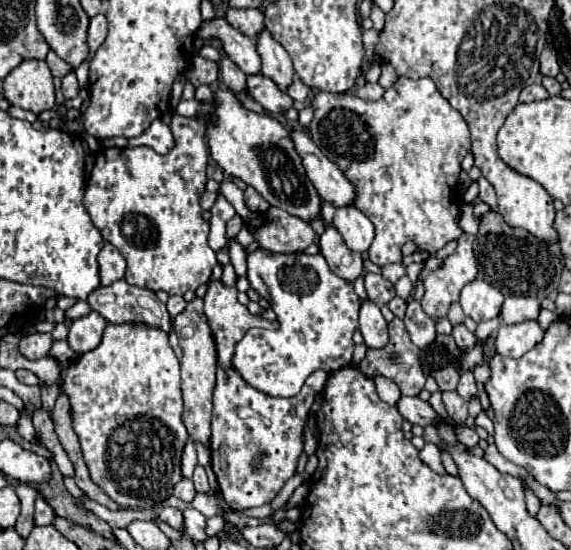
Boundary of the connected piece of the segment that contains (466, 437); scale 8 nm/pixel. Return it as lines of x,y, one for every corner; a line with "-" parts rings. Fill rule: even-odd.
452,422
452,426
454,426
454,430
456,430
456,436
460,438
460,442
464,444
464,446
468,446
468,448
472,448
472,446
476,446
478,444
478,434
472,430
472,428
460,428
460,426
456,426
454,422

